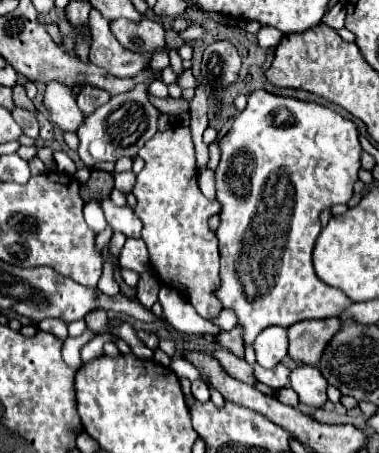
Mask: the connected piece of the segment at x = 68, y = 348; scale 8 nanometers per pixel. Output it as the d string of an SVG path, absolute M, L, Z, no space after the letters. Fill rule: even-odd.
M85 331L85 333L79 335L79 337L67 337L65 343L63 343L63 361L65 361L69 367L79 369L81 363L83 363L79 351L81 351L81 347L83 347L87 341L91 341L95 335L97 335L97 333Z

